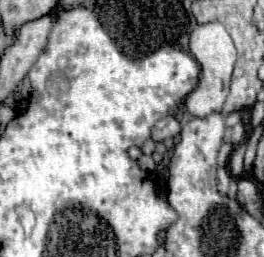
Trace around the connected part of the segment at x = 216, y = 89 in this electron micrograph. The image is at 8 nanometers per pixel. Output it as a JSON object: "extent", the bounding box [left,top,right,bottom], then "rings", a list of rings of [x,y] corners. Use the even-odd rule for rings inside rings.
{"extent":[186,22,236,118],"rings":[[[220,22],[198,26],[190,36],[190,52],[200,62],[202,72],[200,72],[198,86],[186,98],[186,110],[196,118],[206,118],[214,112],[222,112],[222,106],[224,106],[224,100],[226,100],[228,88],[230,88],[232,68],[236,62],[236,48],[232,44],[230,34],[226,32],[226,28]]]}

